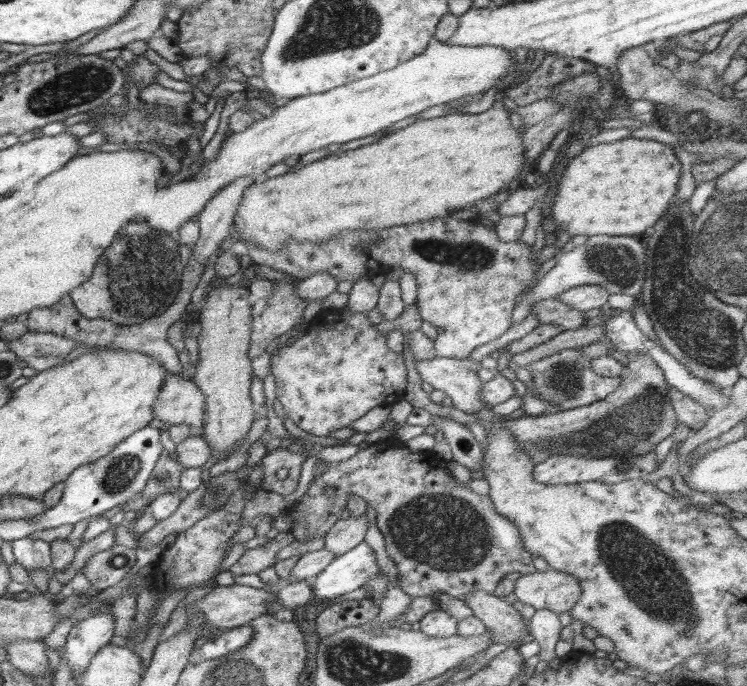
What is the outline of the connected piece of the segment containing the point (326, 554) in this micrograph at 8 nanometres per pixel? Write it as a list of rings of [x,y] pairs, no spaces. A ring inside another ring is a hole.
[[[324,548],[304,553],[292,567],[287,582],[306,582],[312,585],[320,572],[335,559],[335,554]]]

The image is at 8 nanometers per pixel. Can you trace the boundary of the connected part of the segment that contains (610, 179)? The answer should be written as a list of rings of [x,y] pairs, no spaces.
[[[626,137],[617,142],[586,146],[564,170],[552,202],[558,231],[577,235],[644,237],[665,214],[678,192],[681,165],[676,148],[656,140]]]

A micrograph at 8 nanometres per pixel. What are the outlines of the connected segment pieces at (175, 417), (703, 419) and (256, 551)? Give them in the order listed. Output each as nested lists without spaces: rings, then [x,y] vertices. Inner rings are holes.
[[[166,372],[157,402],[153,404],[153,413],[165,424],[185,424],[191,426],[193,434],[201,436],[205,421],[204,405],[205,397],[194,381]]]
[[[668,385],[667,389],[677,420],[690,427],[692,431],[701,429],[709,419],[707,409],[675,386]]]
[[[292,532],[279,533],[272,540],[267,540],[258,548],[246,549],[240,559],[230,568],[232,575],[258,575],[277,562],[277,554],[281,548],[292,544],[296,540]]]

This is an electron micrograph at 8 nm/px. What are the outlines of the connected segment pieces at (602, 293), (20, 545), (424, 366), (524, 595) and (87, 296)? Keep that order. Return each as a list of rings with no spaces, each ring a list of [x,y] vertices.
[[[583,284],[565,290],[560,296],[557,296],[557,299],[571,309],[586,311],[607,306],[609,295],[605,288],[597,284]]]
[[[24,537],[11,541],[12,550],[16,561],[27,570],[28,573],[45,570],[52,566],[50,543],[44,540],[32,540]]]
[[[436,356],[430,360],[419,360],[415,363],[418,376],[423,382],[430,383],[436,390],[446,392],[452,399],[453,405],[462,412],[476,414],[483,408],[481,401],[482,383],[478,376],[481,370],[480,362],[472,359],[457,359],[443,356]]]
[[[556,570],[536,571],[521,575],[516,581],[514,594],[518,601],[534,609],[550,609],[556,613],[572,610],[580,599],[580,584],[570,574]]]
[[[143,220],[127,224],[100,256],[94,274],[69,292],[76,310],[86,318],[108,319],[122,326],[162,314],[177,297],[183,277],[179,246],[174,240],[174,236],[158,234]]]

